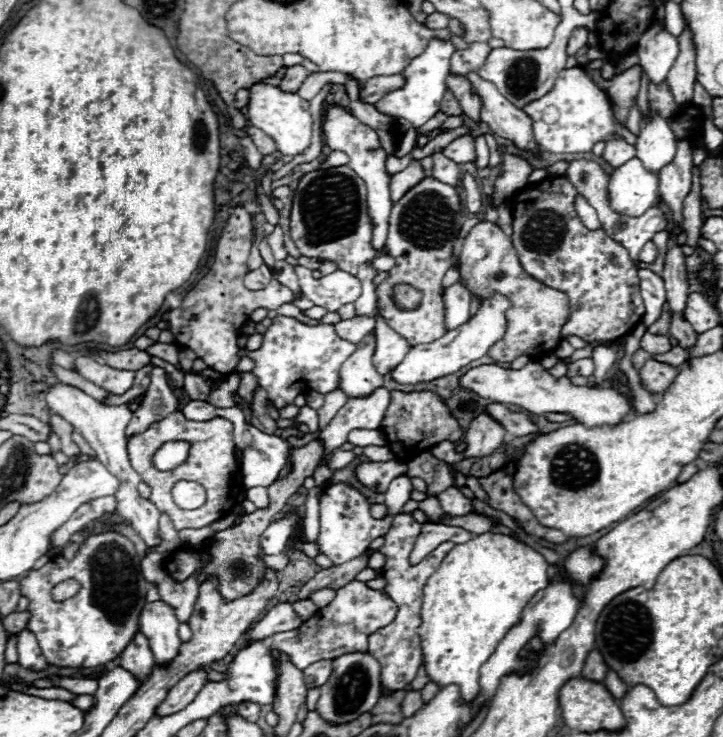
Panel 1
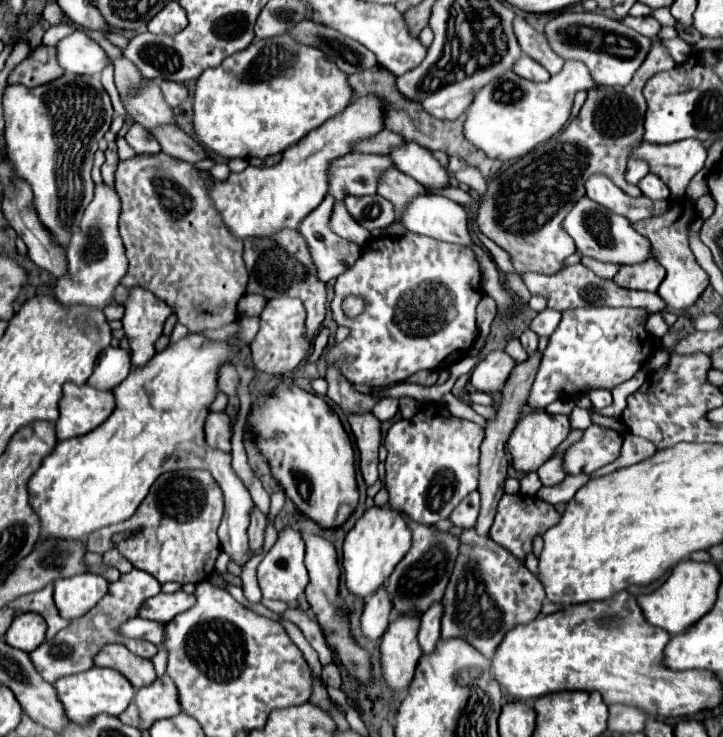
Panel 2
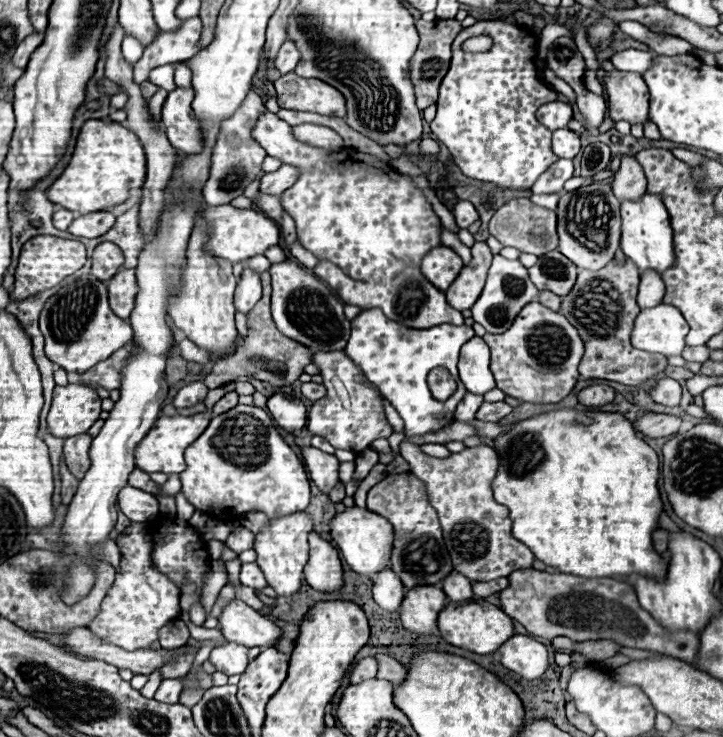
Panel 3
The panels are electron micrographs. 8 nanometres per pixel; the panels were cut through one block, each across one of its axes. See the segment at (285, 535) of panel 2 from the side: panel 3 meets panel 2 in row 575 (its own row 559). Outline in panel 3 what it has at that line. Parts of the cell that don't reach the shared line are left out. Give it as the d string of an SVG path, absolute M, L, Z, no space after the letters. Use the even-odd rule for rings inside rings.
M296 512L290 516L274 518L270 524L256 536L254 550L258 554L258 566L262 568L268 586L276 590L278 596L292 596L300 590L304 580L304 566L308 562L308 534L312 530L312 520L306 512Z

